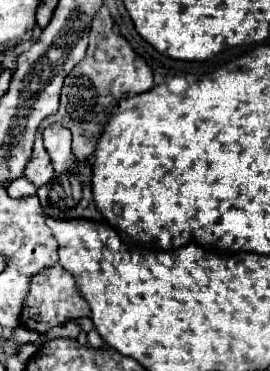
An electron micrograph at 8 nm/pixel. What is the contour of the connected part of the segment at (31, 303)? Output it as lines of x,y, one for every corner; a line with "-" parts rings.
54,264
52,268
44,268
42,272
30,278
28,296
22,302
22,316
20,316
20,322
24,328
44,334
54,326
60,326
74,318
86,318
86,316
90,316
88,302
82,300
82,294
76,288
74,276
66,272
60,264

